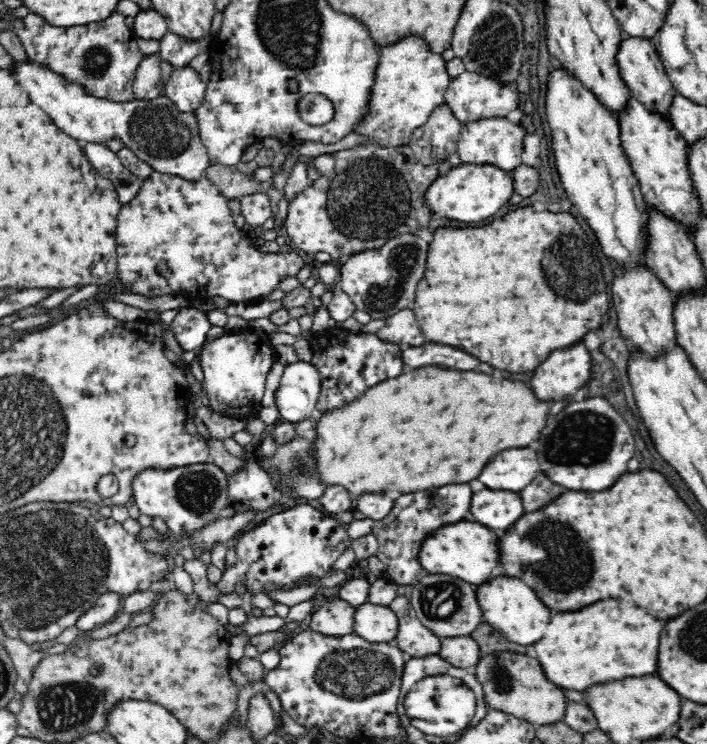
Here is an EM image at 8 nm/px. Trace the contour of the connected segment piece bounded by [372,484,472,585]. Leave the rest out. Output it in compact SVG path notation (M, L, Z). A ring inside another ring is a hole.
M450 484L434 490L422 490L416 494L404 494L394 502L394 508L380 520L374 521L372 533L378 539L376 557L386 564L386 577L397 585L415 585L428 573L418 562L418 554L426 537L438 529L453 525L461 520L469 520L470 496L468 484Z

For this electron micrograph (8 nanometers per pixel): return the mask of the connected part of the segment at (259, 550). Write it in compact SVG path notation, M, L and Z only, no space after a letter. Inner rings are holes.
M307 503L298 504L274 513L249 531L244 529L235 548L238 561L223 572L216 585L222 594L232 594L234 584L243 582L251 592L253 608L264 610L277 603L264 590L277 590L278 586L292 585L305 578L322 578L351 542L347 527L339 518L324 514Z

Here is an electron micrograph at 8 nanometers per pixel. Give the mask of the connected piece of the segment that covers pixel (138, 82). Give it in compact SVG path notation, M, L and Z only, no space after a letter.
M159 53L143 56L133 83L134 98L150 100L162 94L164 85L160 62L162 57Z

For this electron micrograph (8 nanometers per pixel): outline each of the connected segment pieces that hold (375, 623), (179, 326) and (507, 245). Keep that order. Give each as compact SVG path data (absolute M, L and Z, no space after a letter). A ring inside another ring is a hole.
M366 601L355 607L353 633L371 643L392 643L398 632L398 619L388 606Z
M195 304L180 307L169 326L184 351L198 350L206 340L208 330L214 329L208 321L208 314L200 311Z
M526 206L526 208L512 210L510 218L506 218L506 220L498 218L498 220L494 220L488 226L482 226L482 228L438 228L438 230L434 230L434 240L430 242L426 276L422 278L422 282L418 282L414 314L416 314L416 318L418 318L418 322L424 330L424 334L428 336L428 340L438 342L438 344L458 346L458 348L466 350L468 354L476 356L480 362L488 362L488 364L492 364L494 368L500 368L500 370L530 372L550 352L576 344L578 340L583 340L586 333L595 332L607 320L611 301L610 296L608 296L606 282L604 282L604 274L600 270L600 262L594 260L594 258L584 258L584 256L592 256L586 248L586 234L580 228L576 218L567 212L560 212L560 214L554 214L554 212L548 212L548 210L546 212L536 212L532 206Z

